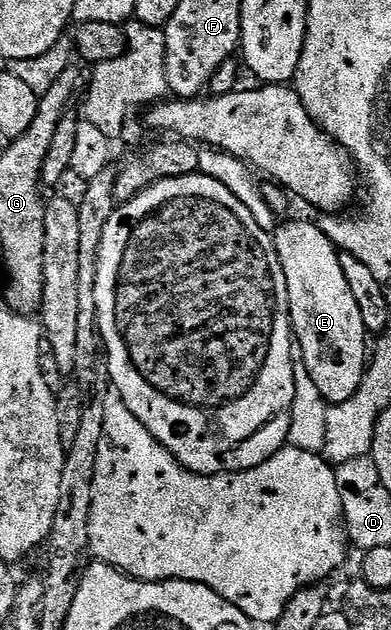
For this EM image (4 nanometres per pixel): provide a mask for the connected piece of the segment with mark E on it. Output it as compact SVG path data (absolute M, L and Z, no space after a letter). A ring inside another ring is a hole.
M309 221L281 225L276 230L275 240L278 259L287 279L289 319L299 352L326 402L341 405L359 391L367 368L367 330L363 315L359 315L359 303L355 303L355 295L351 295L347 275L341 266L341 253L333 241L327 239L322 226Z

